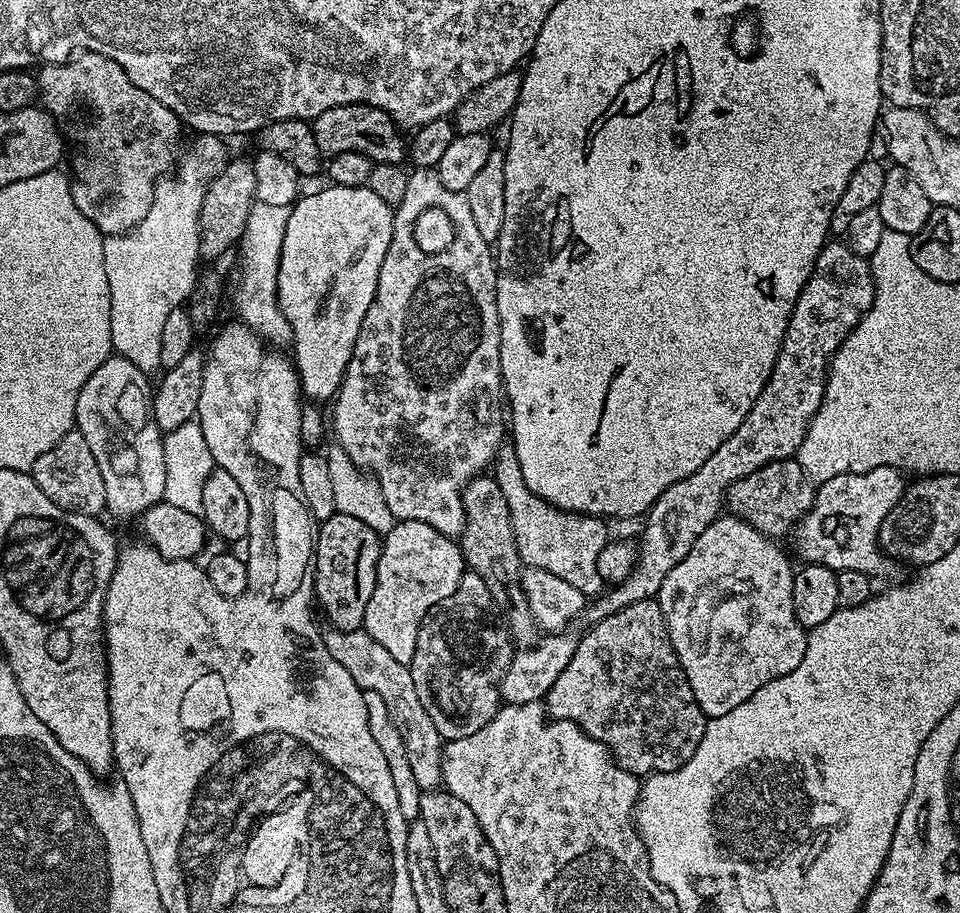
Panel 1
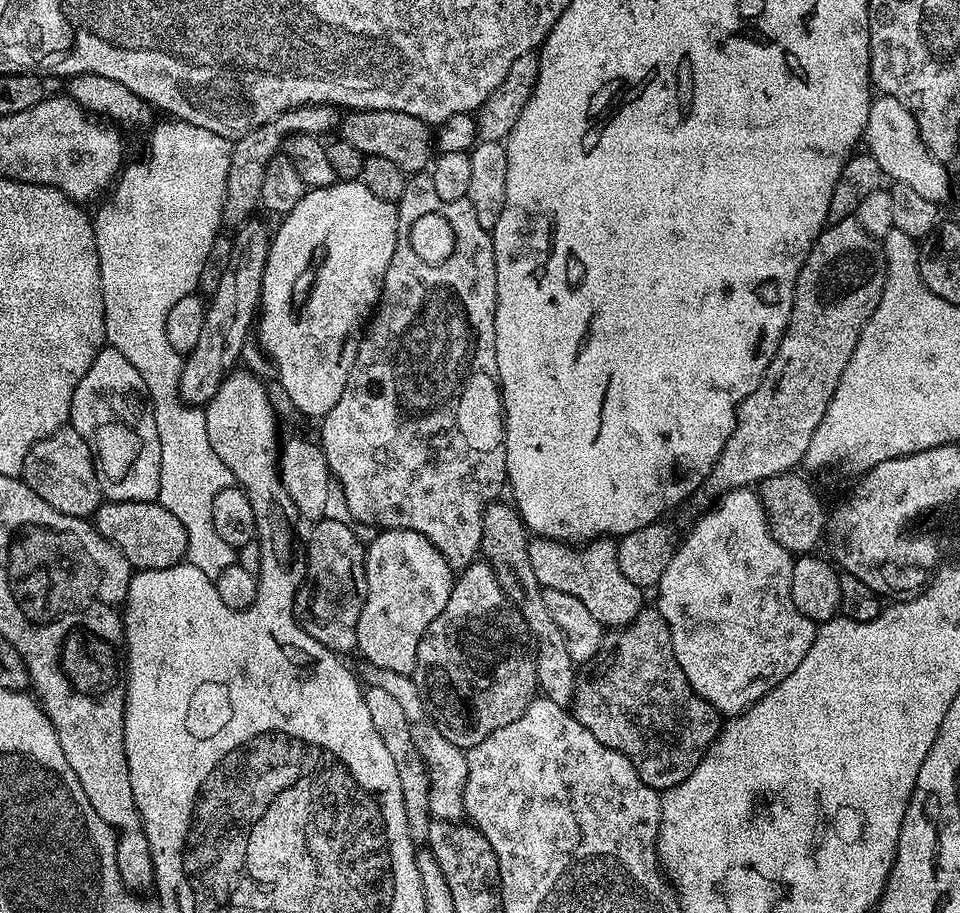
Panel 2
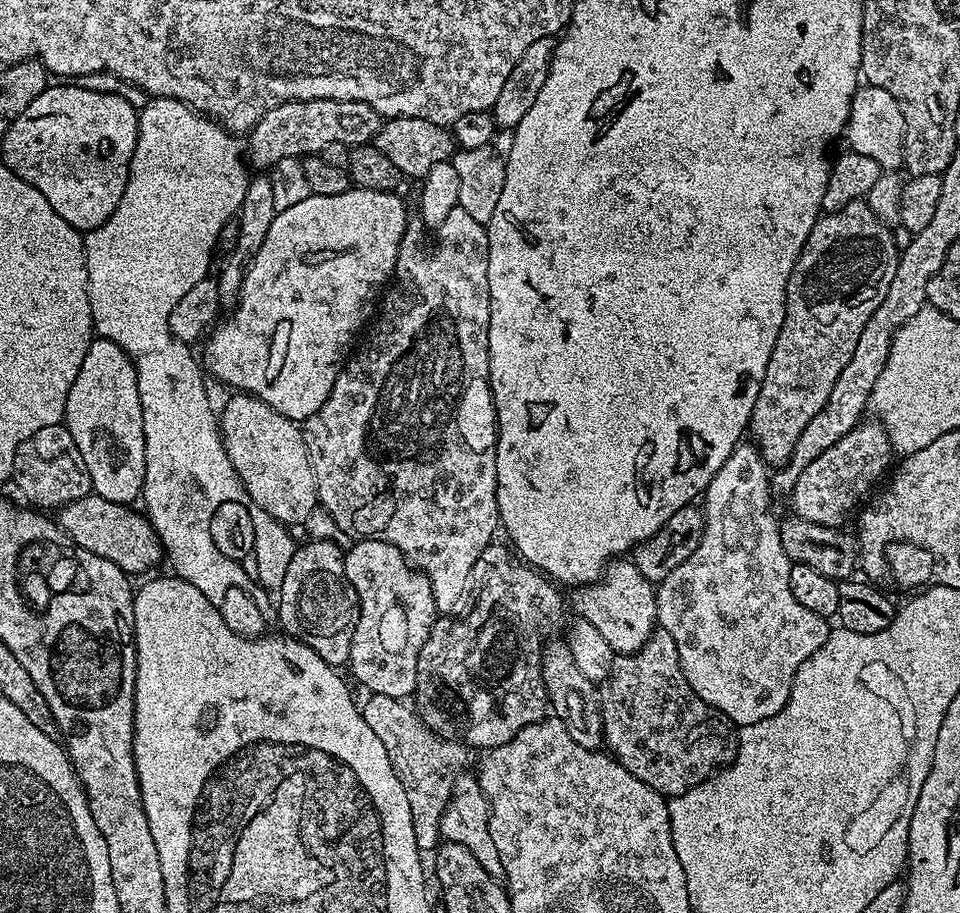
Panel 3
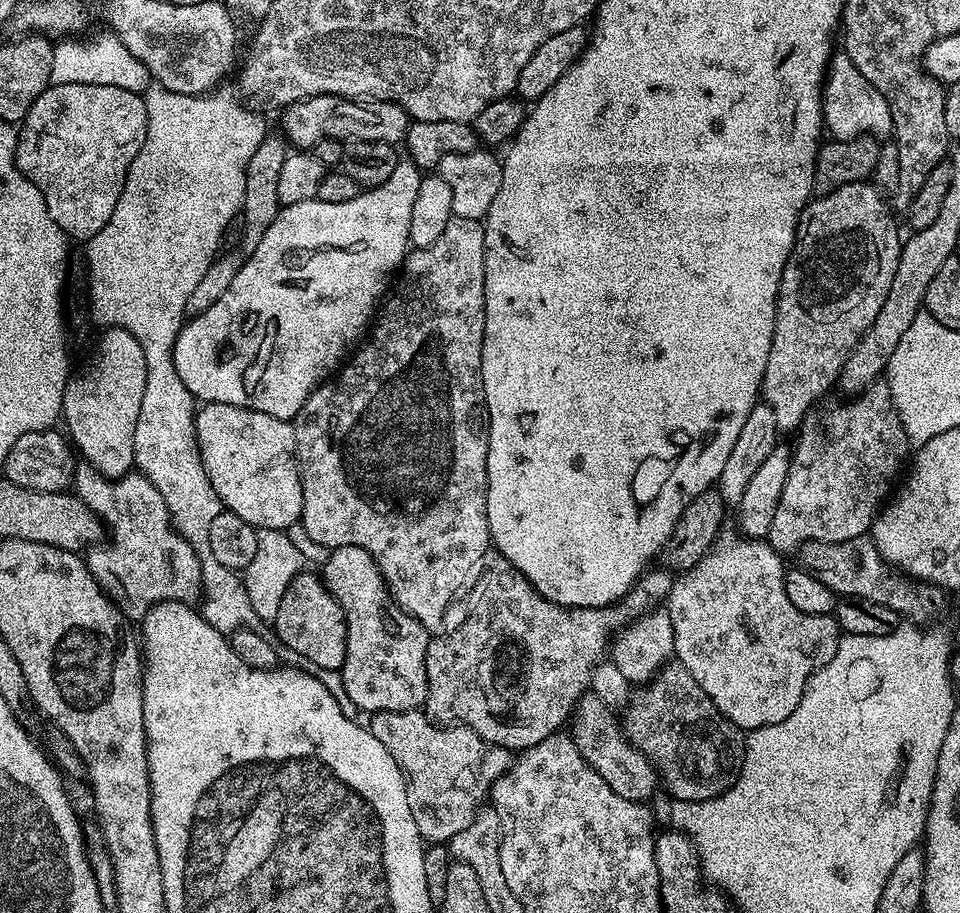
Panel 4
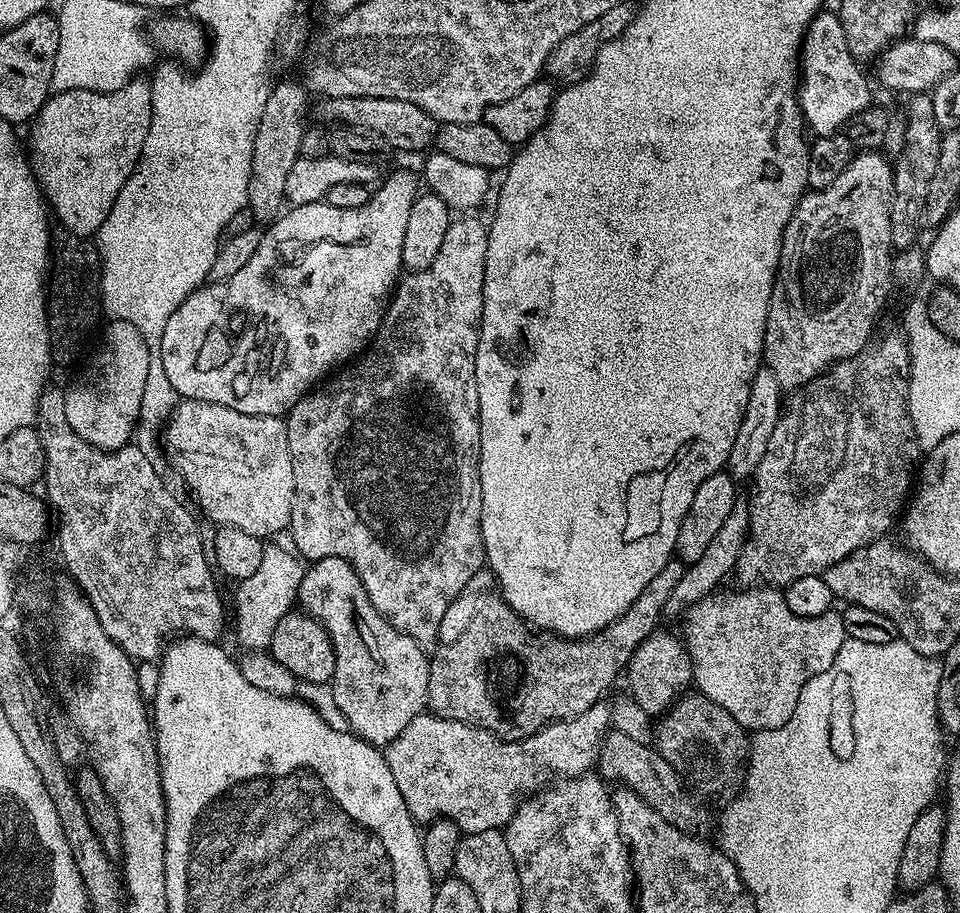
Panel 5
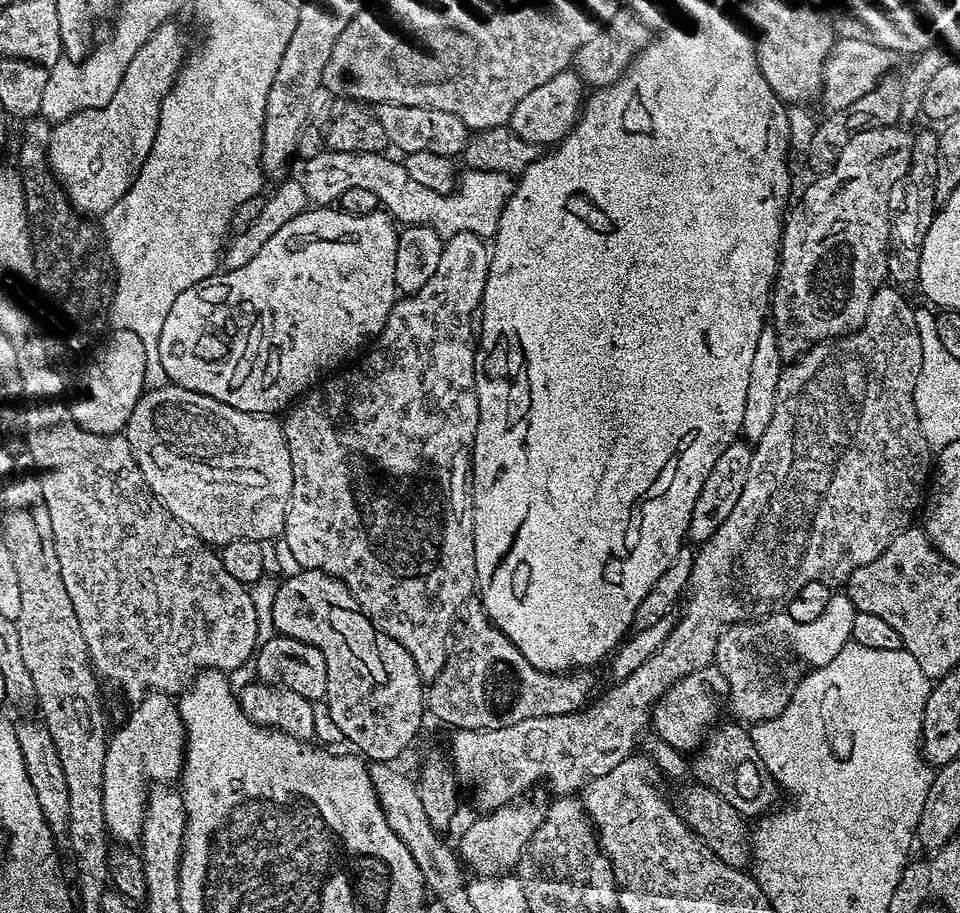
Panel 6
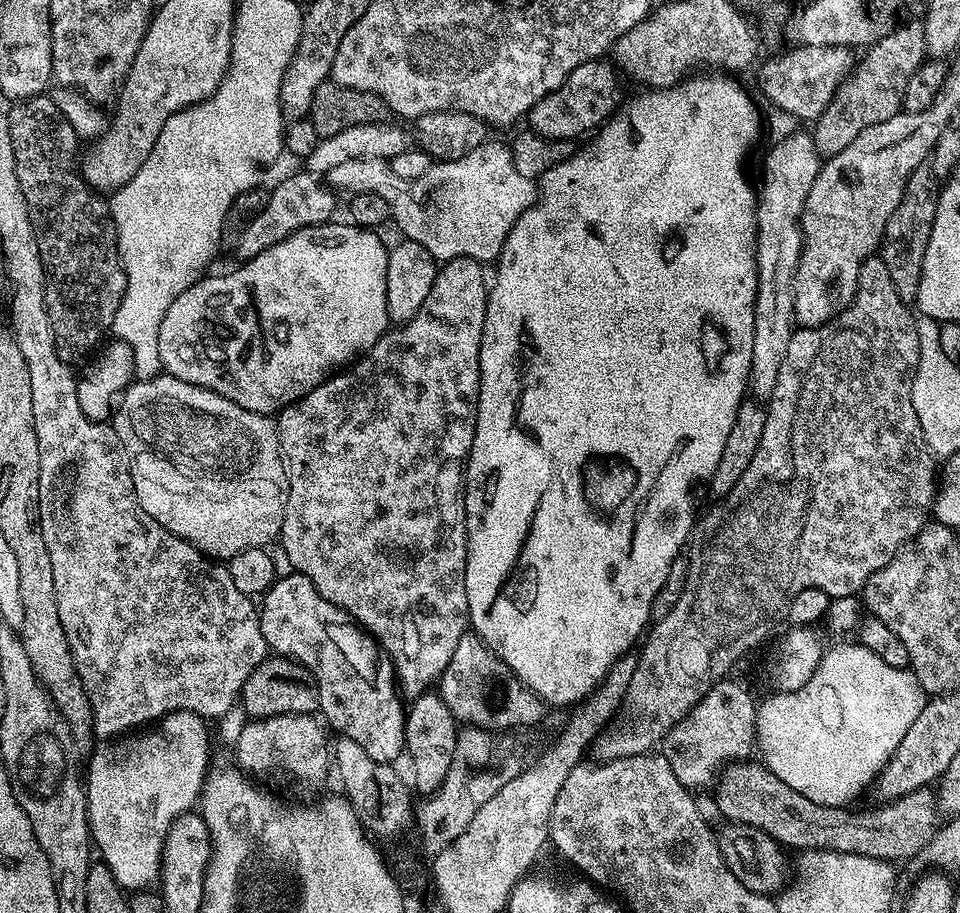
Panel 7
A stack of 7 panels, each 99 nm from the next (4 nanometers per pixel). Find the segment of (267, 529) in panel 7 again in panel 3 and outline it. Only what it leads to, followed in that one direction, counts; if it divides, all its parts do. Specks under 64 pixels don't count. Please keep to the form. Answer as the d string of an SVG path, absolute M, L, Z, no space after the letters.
M232 394L224 404L224 413L222 411L219 413L218 423L220 434L224 437L224 449L238 478L244 483L247 499L258 507L262 507L267 514L280 520L285 526L303 525L310 512L317 508L318 501L314 470L310 462L310 454L306 450L301 425L297 421L278 414L278 410L274 410L257 396L247 394Z

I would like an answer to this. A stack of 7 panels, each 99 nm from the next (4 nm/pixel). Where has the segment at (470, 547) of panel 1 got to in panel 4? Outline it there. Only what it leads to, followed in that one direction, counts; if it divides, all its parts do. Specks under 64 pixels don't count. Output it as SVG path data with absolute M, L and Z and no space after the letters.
M591 690L584 693L584 697L572 710L570 735L578 746L578 754L582 754L589 766L602 774L602 782L606 782L614 794L622 794L622 798L637 802L651 801L651 796L658 789L655 766L648 761L646 754L642 754L629 742L617 713Z

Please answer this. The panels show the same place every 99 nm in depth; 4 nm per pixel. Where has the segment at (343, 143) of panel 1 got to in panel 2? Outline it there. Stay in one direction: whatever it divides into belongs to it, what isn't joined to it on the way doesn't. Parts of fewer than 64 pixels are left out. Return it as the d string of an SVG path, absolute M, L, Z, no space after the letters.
M348 110L338 124L339 139L350 142L365 156L387 158L406 174L420 174L434 159L434 132L422 118L394 110Z

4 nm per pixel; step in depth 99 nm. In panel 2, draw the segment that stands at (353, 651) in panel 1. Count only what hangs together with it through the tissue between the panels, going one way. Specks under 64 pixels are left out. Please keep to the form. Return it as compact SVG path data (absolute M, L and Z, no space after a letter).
M365 663L362 680L365 685L386 690L386 694L392 695L398 706L402 706L402 714L408 719L410 738L422 758L422 762L428 771L428 815L432 820L454 820L457 822L465 819L464 812L464 787L466 786L466 774L468 773L468 758L465 749L450 742L438 730L438 726L429 716L422 698L416 689L416 681L411 675L403 676L390 670L375 668L370 663Z

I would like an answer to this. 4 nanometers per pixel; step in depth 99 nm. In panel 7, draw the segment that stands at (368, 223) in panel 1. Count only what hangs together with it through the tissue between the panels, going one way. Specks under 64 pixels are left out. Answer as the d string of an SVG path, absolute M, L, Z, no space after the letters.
M351 222L336 223L315 224L309 228L298 230L286 238L282 238L282 242L270 246L270 250L262 250L262 254L236 266L240 268L234 269L233 272L228 272L225 276L207 277L205 275L186 290L182 290L182 294L178 294L178 298L174 298L174 302L170 302L170 310L166 310L166 318L162 318L162 326L158 334L158 354L163 371L182 382L202 386L238 406L242 406L242 410L250 410L266 416L279 413L280 409L287 404L302 399L306 394L310 394L310 390L323 384L337 370L351 365L361 354L370 351L390 328L386 304L386 266L388 265L389 249L386 244L384 248L383 242L376 237L379 235L371 228L357 228Z

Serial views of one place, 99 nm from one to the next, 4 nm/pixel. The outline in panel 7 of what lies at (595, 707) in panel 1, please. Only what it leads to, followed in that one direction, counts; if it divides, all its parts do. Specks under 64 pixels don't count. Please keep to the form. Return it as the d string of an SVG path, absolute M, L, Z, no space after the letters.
M732 762L719 773L715 785L716 804L725 821L754 826L785 849L823 850L865 856L889 862L912 859L938 829L936 794L931 787L919 788L890 804L872 807L870 812L850 813L843 807L827 808L794 790L762 762Z

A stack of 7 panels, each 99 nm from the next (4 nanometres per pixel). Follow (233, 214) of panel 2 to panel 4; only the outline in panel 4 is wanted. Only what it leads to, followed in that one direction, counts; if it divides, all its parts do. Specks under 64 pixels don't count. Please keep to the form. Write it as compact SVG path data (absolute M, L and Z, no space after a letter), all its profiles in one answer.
M307 96L283 109L283 135L296 150L310 150L320 140L382 140L399 145L407 137L410 117L401 104L371 98L356 99L346 96Z

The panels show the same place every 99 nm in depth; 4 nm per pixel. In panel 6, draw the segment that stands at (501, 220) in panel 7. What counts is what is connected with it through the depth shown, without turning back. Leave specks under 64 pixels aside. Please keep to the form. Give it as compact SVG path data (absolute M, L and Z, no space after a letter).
M325 150L322 154L318 154L318 158L303 161L302 168L304 168L304 173L299 173L298 179L302 190L306 192L309 205L332 206L342 198L342 194L346 190L371 190L374 193L374 198L380 200L380 208L387 212L393 221L404 226L421 224L434 229L442 238L462 234L463 232L485 238L495 237L498 218L502 218L502 210L506 206L514 187L514 180L511 176L501 172L471 169L465 171L465 176L463 173L459 177L456 187L443 196L438 190L429 190L427 186L421 186L419 182L414 182L414 178L410 178L410 174L406 174L404 165L399 159L391 160L388 154L379 152L334 152Z

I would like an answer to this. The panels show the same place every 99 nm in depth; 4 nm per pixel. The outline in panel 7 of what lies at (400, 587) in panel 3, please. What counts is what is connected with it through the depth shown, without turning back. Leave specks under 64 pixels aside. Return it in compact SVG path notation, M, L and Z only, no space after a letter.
M294 572L291 576L277 579L276 583L264 593L262 603L259 605L260 625L262 626L262 634L266 638L269 649L277 656L286 656L290 660L295 660L297 664L301 664L308 672L309 677L314 678L314 687L318 698L320 699L319 715L325 720L328 719L327 727L333 728L336 734L350 738L354 742L358 742L358 746L362 746L362 750L366 750L366 754L370 754L370 758L374 758L374 762L382 762L383 764L392 764L396 759L401 759L404 752L404 718L406 715L405 705L402 703L402 697L398 691L396 683L396 674L392 666L391 660L382 651L379 644L373 637L369 636L359 624L353 622L348 613L341 610L338 606L334 606L326 598L322 598L318 594L318 590L314 586L314 582L310 582L310 578L306 578L300 572Z

